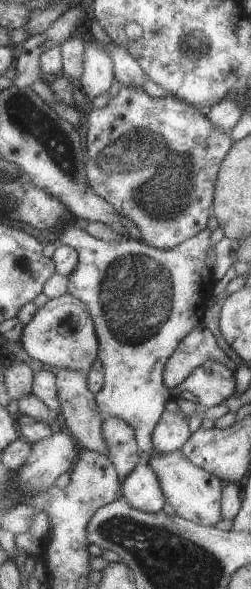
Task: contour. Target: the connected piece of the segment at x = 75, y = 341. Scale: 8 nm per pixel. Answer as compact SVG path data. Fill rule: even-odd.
M71 293L50 299L40 308L35 320L26 326L22 344L29 355L45 364L59 369L81 370L85 374L92 372L101 352L101 339L92 310L86 302Z

